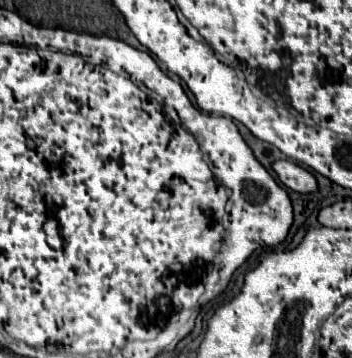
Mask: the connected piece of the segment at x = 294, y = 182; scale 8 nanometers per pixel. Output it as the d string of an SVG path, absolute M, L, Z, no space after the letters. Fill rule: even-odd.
M277 160L271 164L271 168L275 170L281 184L287 186L289 190L295 190L295 192L315 192L317 190L315 176L291 160Z

